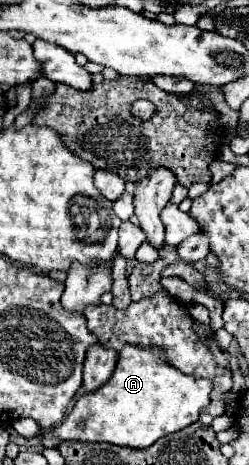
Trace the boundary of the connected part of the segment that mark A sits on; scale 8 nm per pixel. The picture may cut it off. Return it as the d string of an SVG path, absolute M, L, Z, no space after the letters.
M125 345L119 351L115 373L111 375L111 379L103 387L99 387L97 391L81 395L75 401L71 413L63 417L61 425L43 431L43 447L57 449L61 445L61 441L111 443L111 445L129 447L129 449L151 447L157 439L195 423L199 417L199 411L209 405L211 387L213 385L209 379L197 379L197 377L185 375L185 373L177 371L175 367L167 365L161 349L145 349L145 347L137 347L137 345Z

